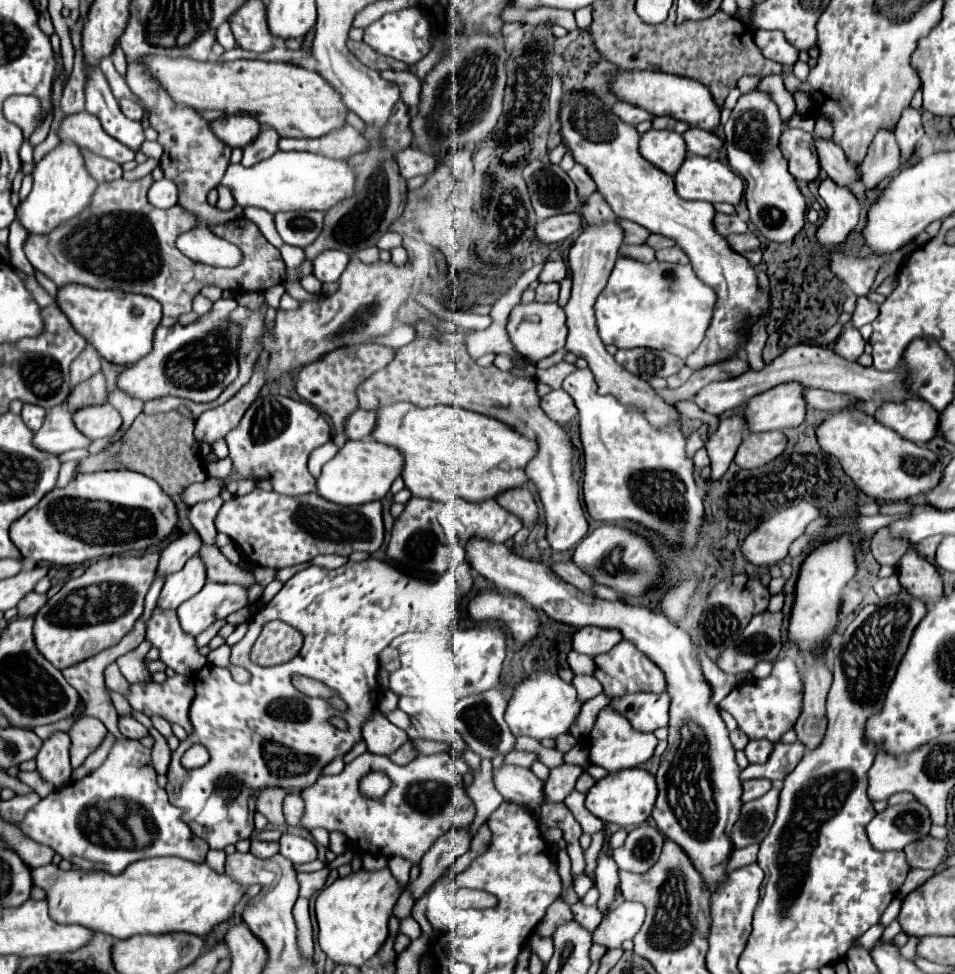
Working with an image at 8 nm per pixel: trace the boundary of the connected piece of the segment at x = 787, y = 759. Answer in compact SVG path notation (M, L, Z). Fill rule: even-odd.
M792 742L792 744L776 744L774 752L770 754L770 760L766 764L750 764L746 770L742 770L740 778L750 780L750 778L768 778L768 780L784 780L786 774L790 774L798 760L804 756L806 748L802 742Z

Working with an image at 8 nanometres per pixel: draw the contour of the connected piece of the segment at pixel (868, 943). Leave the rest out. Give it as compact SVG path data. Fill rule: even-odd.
M874 924L874 926L870 926L870 928L860 936L860 940L858 940L858 942L862 942L862 946L864 946L864 948L872 948L872 946L880 940L882 932L884 932L884 926Z

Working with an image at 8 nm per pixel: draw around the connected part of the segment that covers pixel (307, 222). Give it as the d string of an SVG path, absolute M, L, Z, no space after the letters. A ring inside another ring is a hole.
M318 210L304 212L304 224L302 224L302 212L280 212L276 216L276 230L284 240L284 244L308 246L322 232L322 220L324 212Z

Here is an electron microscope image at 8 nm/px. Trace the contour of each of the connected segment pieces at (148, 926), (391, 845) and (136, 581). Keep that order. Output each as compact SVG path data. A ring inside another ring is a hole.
M144 858L144 860L138 860L130 866L126 866L120 874L110 874L110 872L104 872L104 870L80 870L80 868L72 868L72 870L62 870L58 868L56 864L46 864L46 866L40 866L40 868L34 868L32 870L32 882L36 886L40 886L44 892L46 892L46 900L48 900L48 912L50 912L50 918L56 920L58 924L80 924L84 928L90 928L94 932L106 932L114 938L130 938L130 936L136 936L136 934L166 934L166 932L190 932L190 934L196 934L196 936L204 936L208 934L216 924L224 922L226 918L232 916L234 908L244 902L242 894L242 886L234 880L230 880L226 874L216 874L214 870L210 870L206 864L194 864L194 862L186 862L182 858Z
M364 752L354 758L336 776L320 776L312 788L300 792L304 800L304 816L300 828L314 830L324 828L328 832L342 832L356 846L370 854L380 856L404 856L412 864L420 864L422 854L450 828L468 826L474 816L474 804L466 796L464 786L454 782L452 776L446 778L438 770L438 754L416 756L410 764L398 766L386 756L376 756ZM368 772L384 772L390 778L390 790L386 796L370 800L360 794L360 780Z
M144 552L140 556L131 554L98 558L82 576L68 578L36 614L34 644L58 670L70 668L116 646L128 632L132 632L136 620L144 612L144 596L154 580L160 552Z

